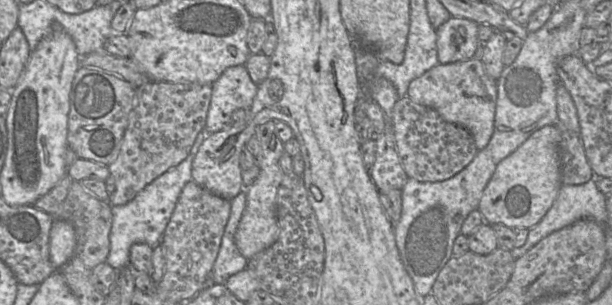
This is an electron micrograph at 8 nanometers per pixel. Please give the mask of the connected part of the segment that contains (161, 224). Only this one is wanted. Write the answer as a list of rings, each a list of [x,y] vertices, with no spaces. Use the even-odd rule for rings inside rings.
[[[202,130],[197,135],[190,153],[179,165],[170,168],[157,177],[127,204],[111,207],[113,219],[109,234],[110,252],[106,260],[111,267],[119,270],[125,266],[129,266],[130,248],[135,243],[145,243],[153,249],[161,243],[178,198],[184,186],[192,180],[192,162],[207,134],[209,133]]]

